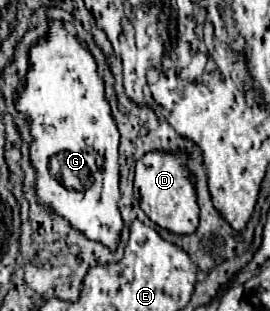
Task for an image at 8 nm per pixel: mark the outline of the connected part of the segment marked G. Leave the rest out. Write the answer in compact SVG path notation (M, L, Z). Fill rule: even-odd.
M58 20L51 21L47 42L35 44L29 58L31 66L27 72L27 86L19 90L17 110L29 114L31 120L31 160L37 170L37 198L41 204L51 206L55 214L67 218L71 226L81 230L89 240L105 242L107 248L115 250L123 228L119 212L119 130L111 116L109 102L105 100L105 88L97 72L97 64L83 44L77 38L71 38L63 22Z

